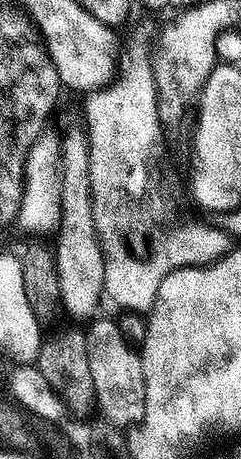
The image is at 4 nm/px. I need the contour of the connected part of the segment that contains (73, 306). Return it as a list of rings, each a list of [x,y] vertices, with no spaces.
[[[84,128],[69,129],[65,133],[65,138],[60,138],[59,164],[61,167],[61,221],[55,230],[57,245],[54,244],[52,250],[55,255],[57,270],[59,271],[61,308],[66,314],[69,312],[73,316],[70,318],[85,323],[98,316],[97,308],[100,307],[101,301],[103,302],[105,291],[105,260],[103,259],[103,251],[101,250],[101,241],[97,238],[97,227],[95,225],[95,215],[93,214],[94,194],[91,181],[89,139]]]

